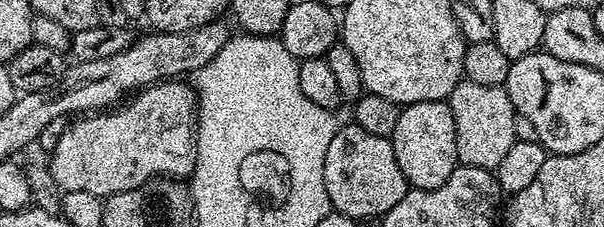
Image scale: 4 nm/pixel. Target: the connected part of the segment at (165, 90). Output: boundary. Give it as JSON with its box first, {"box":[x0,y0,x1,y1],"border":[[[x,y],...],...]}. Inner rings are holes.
{"box":[50,80,196,200],"border":[[[184,80],[156,82],[133,93],[121,110],[112,108],[107,112],[77,117],[50,152],[54,180],[61,190],[90,192],[107,200],[111,194],[130,192],[130,188],[138,188],[153,178],[191,179],[196,167],[196,91],[186,83]]]}

